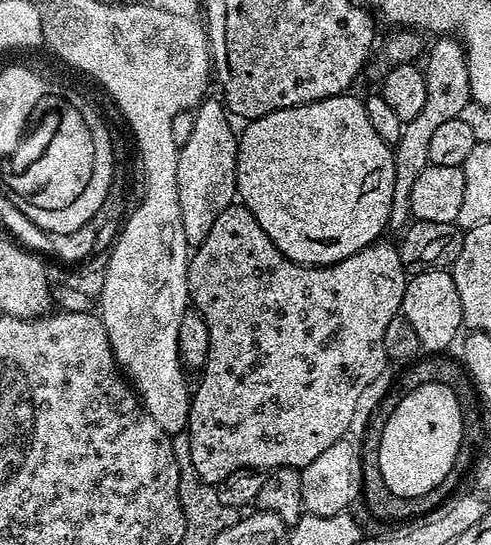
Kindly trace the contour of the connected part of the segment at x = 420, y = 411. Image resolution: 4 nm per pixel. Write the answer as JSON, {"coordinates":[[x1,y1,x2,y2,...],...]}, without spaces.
{"coordinates":[[425,382,402,395,380,436,380,476,398,497,435,493,452,472,462,447,462,413,456,392,439,382]]}

